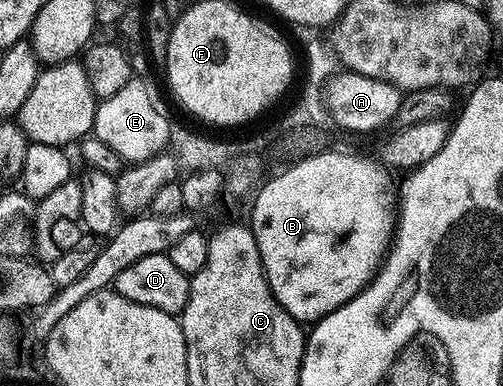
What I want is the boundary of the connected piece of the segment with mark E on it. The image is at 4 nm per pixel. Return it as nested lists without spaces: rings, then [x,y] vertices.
[[[134,78],[127,82],[127,86],[123,86],[123,90],[98,103],[92,135],[97,136],[99,142],[111,146],[111,150],[115,150],[115,154],[119,154],[130,165],[135,165],[153,156],[160,156],[168,146],[174,127],[174,121],[169,121],[169,108],[160,90],[149,80]]]

